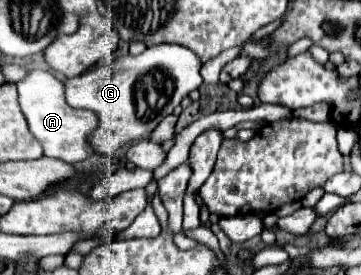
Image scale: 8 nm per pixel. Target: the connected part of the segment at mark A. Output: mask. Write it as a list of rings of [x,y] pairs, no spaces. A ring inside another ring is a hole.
[[[32,70],[16,86],[18,86],[20,108],[28,120],[30,132],[42,144],[44,156],[74,164],[74,162],[86,160],[92,154],[90,138],[94,134],[94,128],[98,128],[100,124],[98,116],[92,110],[70,108],[68,102],[64,100],[64,84],[60,80],[56,80],[50,72]]]

